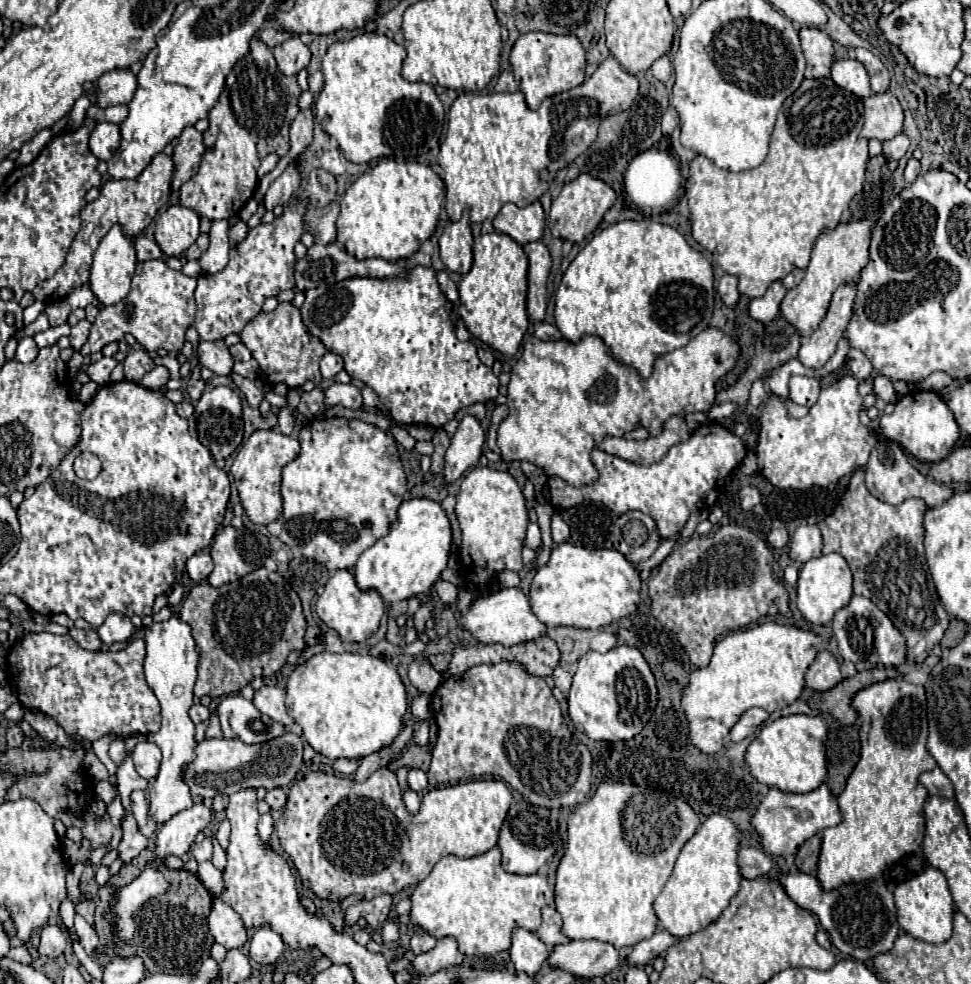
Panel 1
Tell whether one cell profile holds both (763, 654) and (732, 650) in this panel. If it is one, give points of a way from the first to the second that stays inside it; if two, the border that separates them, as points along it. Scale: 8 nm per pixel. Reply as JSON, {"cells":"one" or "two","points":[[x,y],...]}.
{"cells":"one","points":[[747,658]]}

